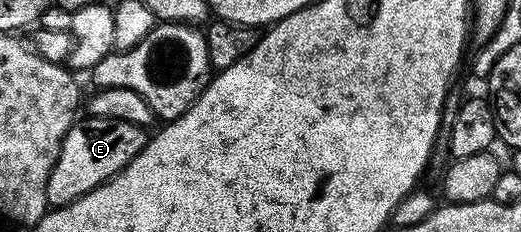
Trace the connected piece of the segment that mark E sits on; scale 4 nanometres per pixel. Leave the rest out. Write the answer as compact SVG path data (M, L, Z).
M88 119L88 122L73 125L71 131L60 148L58 159L54 163L54 171L50 171L50 179L46 183L46 195L49 206L69 205L82 195L94 191L102 183L106 183L114 174L122 170L142 151L148 142L149 134L145 126L134 123L122 123L118 119Z

